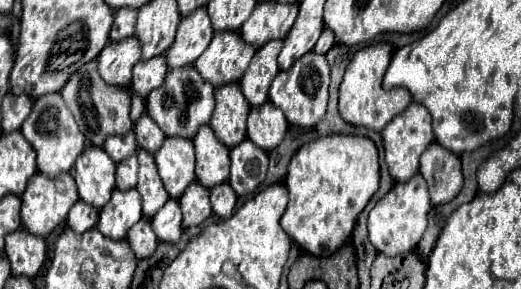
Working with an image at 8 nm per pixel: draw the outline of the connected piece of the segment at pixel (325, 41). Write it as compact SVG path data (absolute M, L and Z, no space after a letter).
M324 29L322 35L320 35L320 39L318 39L318 43L314 45L314 53L322 53L324 55L332 45L334 45L332 33L330 33L330 29Z

